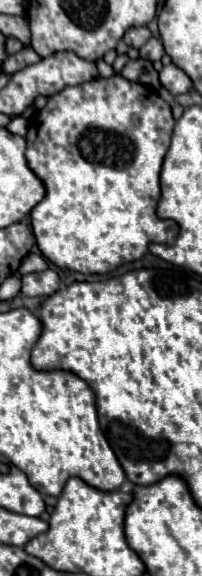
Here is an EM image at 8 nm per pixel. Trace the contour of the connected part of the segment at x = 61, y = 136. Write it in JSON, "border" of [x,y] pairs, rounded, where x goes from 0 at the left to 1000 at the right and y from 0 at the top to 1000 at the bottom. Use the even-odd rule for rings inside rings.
{"border":[[[599,128],[342,149],[233,170],[233,184],[144,208],[124,271],[144,292],[233,326],[223,344],[153,365],[153,389],[183,427],[243,455],[401,476],[530,476],[619,455],[688,451],[757,420],[866,420],[876,385],[797,382],[767,372],[797,337],[787,299],[856,219],[866,205],[837,181],[757,153],[639,142]],[[658,201],[688,205],[688,219],[639,222]]]}

